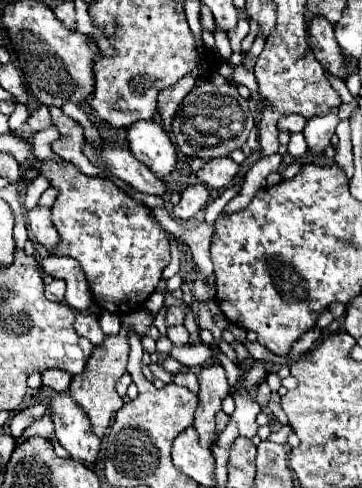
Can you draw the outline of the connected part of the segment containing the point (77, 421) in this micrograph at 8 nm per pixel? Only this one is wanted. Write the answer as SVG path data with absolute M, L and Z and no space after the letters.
M65 392L51 394L49 408L59 444L73 456L73 460L95 462L101 442L91 430L89 416Z

